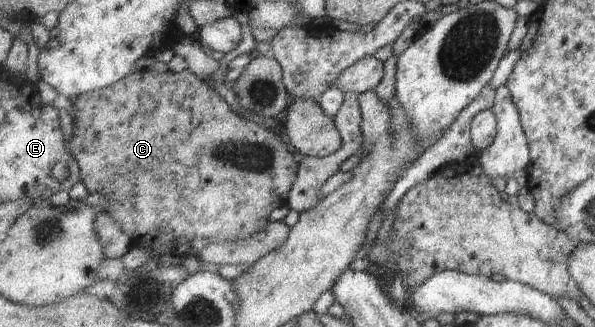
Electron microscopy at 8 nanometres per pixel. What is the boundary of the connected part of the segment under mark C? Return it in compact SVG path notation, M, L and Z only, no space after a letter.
M190 69L182 72L167 70L161 73L153 70L140 70L129 74L125 79L119 80L109 87L86 92L71 99L74 103L74 110L70 113L73 117L73 129L68 142L80 167L81 181L87 186L91 194L100 193L108 199L110 206L108 214L116 221L121 231L129 234L133 245L131 249L142 248L148 254L149 259L157 257L157 255L187 256L188 252L199 254L211 244L245 240L266 228L265 223L267 217L271 215L271 211L288 205L290 191L298 177L300 163L295 161L293 153L281 141L279 133L265 129L265 125L257 125L257 123L237 115L211 85L208 85L205 80L199 79L199 76Z

